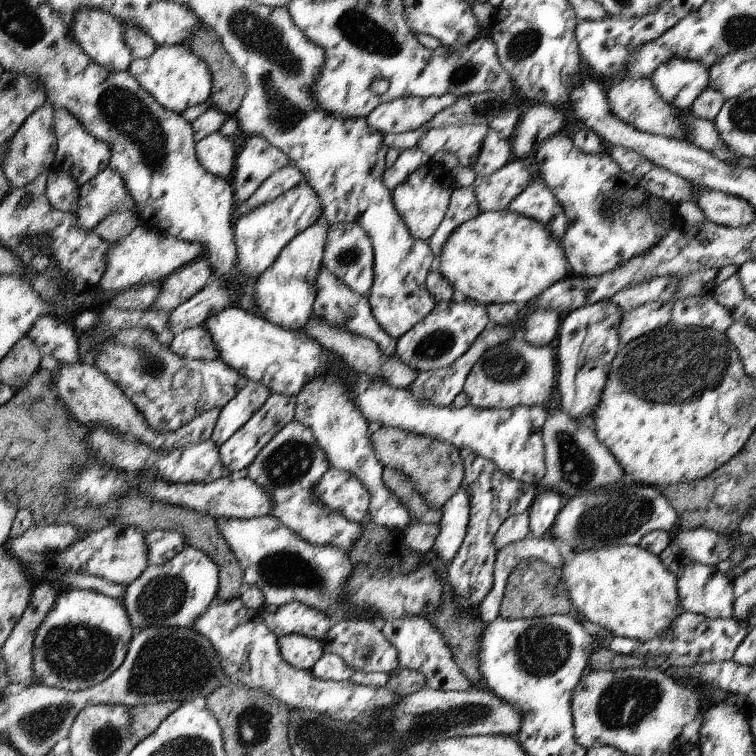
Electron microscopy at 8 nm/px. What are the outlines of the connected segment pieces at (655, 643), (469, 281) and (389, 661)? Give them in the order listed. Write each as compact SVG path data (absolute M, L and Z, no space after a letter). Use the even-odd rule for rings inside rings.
M680 611L680 614L667 627L663 637L658 636L648 641L637 641L636 643L629 637L614 637L610 642L609 650L623 655L636 653L638 657L646 656L648 653L664 654L664 656L668 656L665 664L668 667L691 667L710 661L718 663L733 658L734 650L744 641L748 629L746 622L730 617L710 619L700 614Z
M507 209L480 213L475 218L459 225L450 238L448 238L446 245L443 245L441 256L438 258L438 261L436 261L435 266L436 270L445 276L446 281L451 285L450 287L454 288L454 291L462 292L468 300L473 301L474 303L482 304L484 306L501 303L517 303L521 308L527 303L530 303L534 298L540 297L540 294L543 294L550 288L550 286L557 284L572 273L566 259L565 251L561 246L561 239L559 241L553 237L543 223L520 214L515 214L514 212L509 212Z
M346 619L333 625L323 639L325 653L333 653L340 656L349 668L366 673L384 672L390 673L399 666L396 648L384 638L382 624L376 625L367 619Z

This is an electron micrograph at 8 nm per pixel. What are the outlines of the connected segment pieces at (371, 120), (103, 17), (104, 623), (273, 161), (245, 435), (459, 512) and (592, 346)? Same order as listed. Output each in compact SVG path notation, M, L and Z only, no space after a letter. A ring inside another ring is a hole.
M450 94L429 98L401 97L376 105L365 122L371 130L384 136L414 131L432 121L438 112L450 107L459 98Z
M81 9L75 13L75 20L70 28L69 36L81 46L93 62L101 65L107 72L129 71L134 59L125 40L123 24L110 13L99 9Z
M68 588L36 630L33 678L37 683L84 691L109 679L125 661L132 643L132 622L124 602L91 589Z
M253 135L245 138L241 145L242 153L238 156L238 169L230 182L235 194L237 211L266 178L270 178L274 172L290 164L288 156L269 144L262 136Z
M272 393L263 408L256 412L250 421L241 427L230 439L223 443L220 447L221 464L228 473L234 476L242 475L246 468L250 467L257 456L261 453L262 448L270 443L270 440L284 428L288 423L292 422L295 415L295 405L297 398L286 397L277 393Z
M462 489L441 508L442 519L439 523L441 534L436 538L432 550L447 566L454 559L465 538L470 508L469 495Z
M608 298L592 305L583 305L562 320L558 340L558 381L562 409L574 419L593 416L601 400L612 360L616 357L619 345L619 325L622 310L610 303Z

